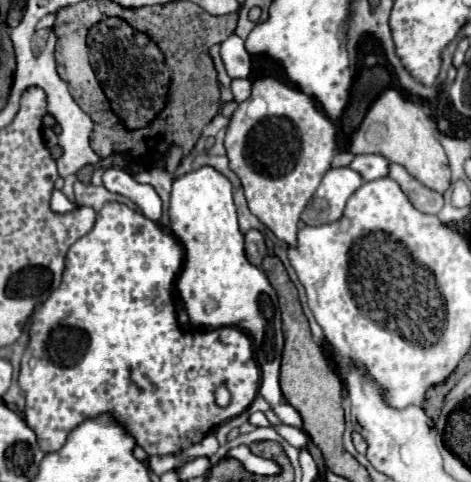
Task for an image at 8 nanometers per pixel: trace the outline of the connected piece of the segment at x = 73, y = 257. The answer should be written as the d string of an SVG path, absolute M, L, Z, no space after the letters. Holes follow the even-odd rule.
M116 201L106 203L96 215L92 231L70 247L64 259L66 269L60 287L32 313L30 343L18 377L26 393L24 417L44 453L60 449L68 433L80 425L80 421L110 411L126 425L148 455L170 455L202 441L214 427L248 409L260 387L260 369L252 355L252 343L238 327L226 327L226 331L180 331L172 305L172 289L182 261L182 243L172 233L160 229L136 209ZM52 339L58 339L60 345L54 347ZM60 349L68 349L68 359L64 359ZM150 351L162 355L166 383L144 391L130 379L130 361L140 353L152 355ZM220 383L226 383L230 391L228 407L216 405L214 391Z

